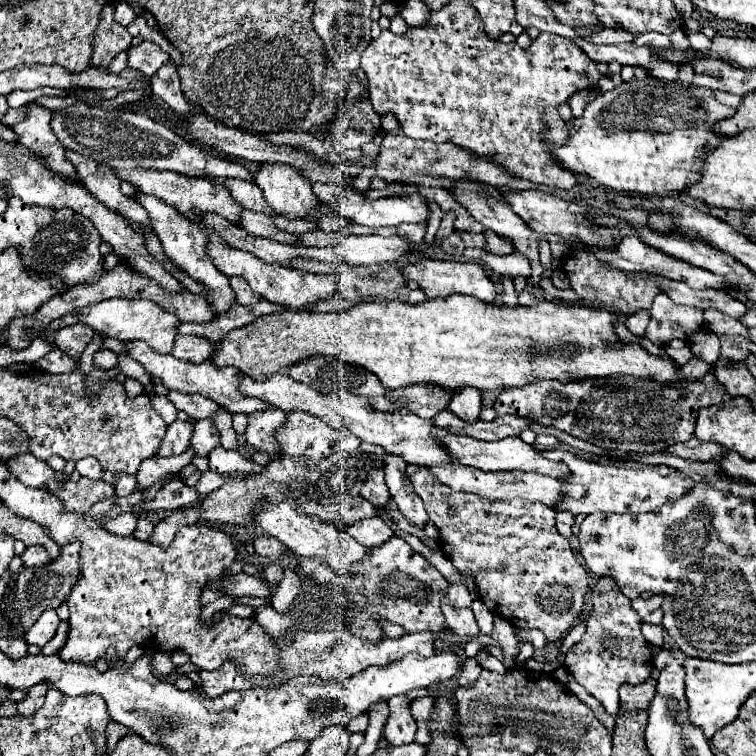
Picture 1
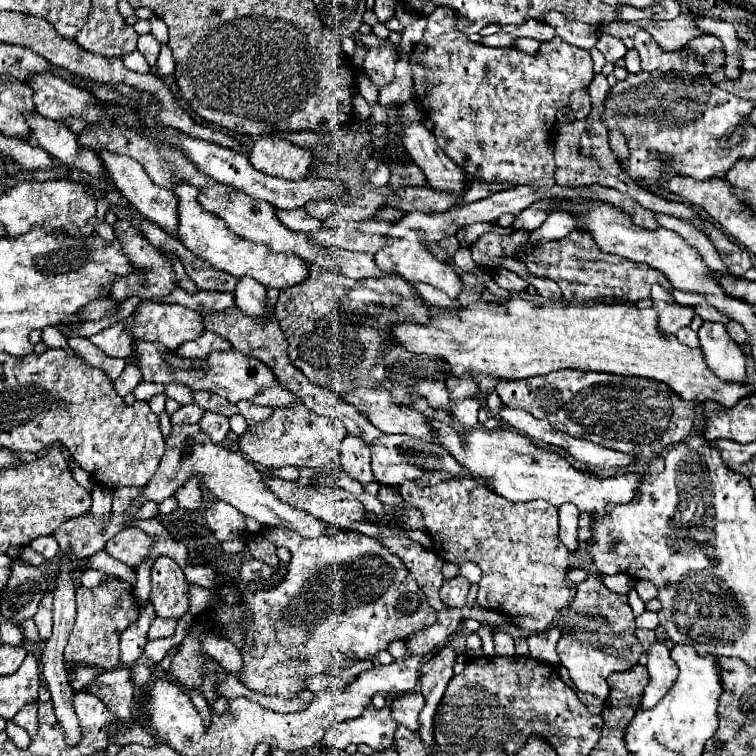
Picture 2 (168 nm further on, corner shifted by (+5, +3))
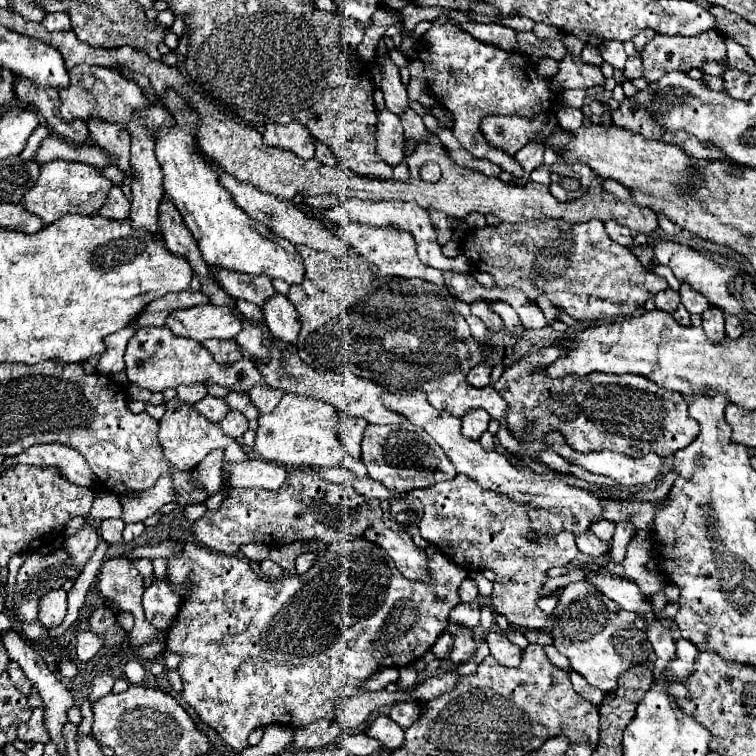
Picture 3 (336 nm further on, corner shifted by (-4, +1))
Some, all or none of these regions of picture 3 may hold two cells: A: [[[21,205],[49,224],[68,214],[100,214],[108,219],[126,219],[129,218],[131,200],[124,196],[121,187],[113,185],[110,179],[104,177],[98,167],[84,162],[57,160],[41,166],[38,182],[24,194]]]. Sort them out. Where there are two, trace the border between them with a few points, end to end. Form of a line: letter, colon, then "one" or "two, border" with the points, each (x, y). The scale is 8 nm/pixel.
A: two, border (112, 183), (108, 188), (105, 201), (97, 211), (98, 213)

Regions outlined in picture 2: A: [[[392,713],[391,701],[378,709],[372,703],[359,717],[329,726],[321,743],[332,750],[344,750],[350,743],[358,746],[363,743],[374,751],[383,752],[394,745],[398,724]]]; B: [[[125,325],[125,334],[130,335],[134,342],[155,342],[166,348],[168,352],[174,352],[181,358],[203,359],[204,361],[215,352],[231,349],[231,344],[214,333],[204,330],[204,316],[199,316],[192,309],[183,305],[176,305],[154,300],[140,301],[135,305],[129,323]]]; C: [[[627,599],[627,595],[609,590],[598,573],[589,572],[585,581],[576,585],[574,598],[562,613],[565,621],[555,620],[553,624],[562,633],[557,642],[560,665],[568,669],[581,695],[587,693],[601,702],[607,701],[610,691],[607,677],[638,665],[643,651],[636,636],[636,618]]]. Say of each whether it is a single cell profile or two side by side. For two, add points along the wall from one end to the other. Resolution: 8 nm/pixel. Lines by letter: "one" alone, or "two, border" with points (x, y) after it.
A: one
B: two, border (204, 332), (201, 332), (191, 340), (183, 342), (174, 352)
C: one

